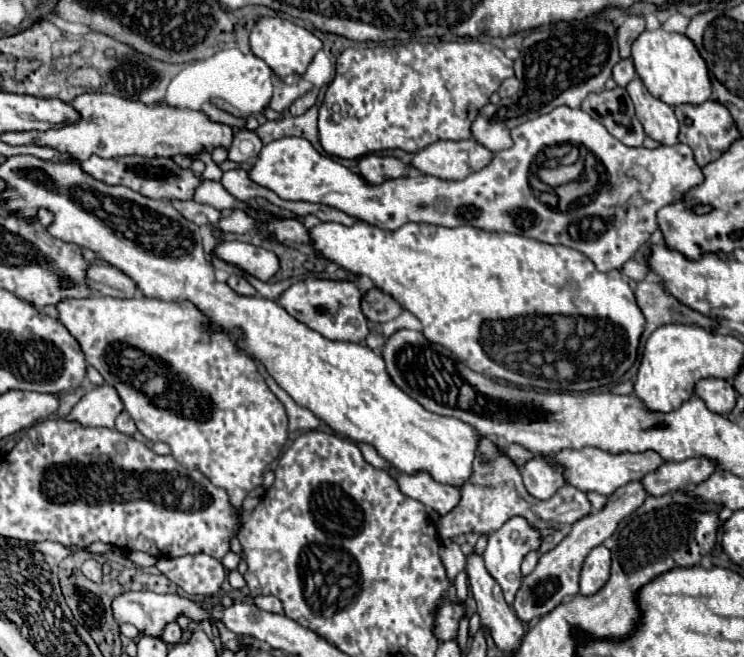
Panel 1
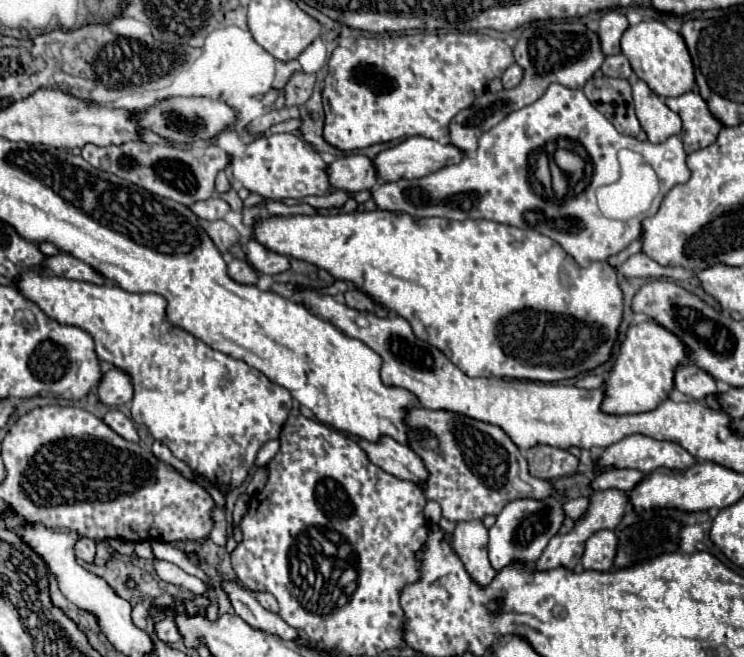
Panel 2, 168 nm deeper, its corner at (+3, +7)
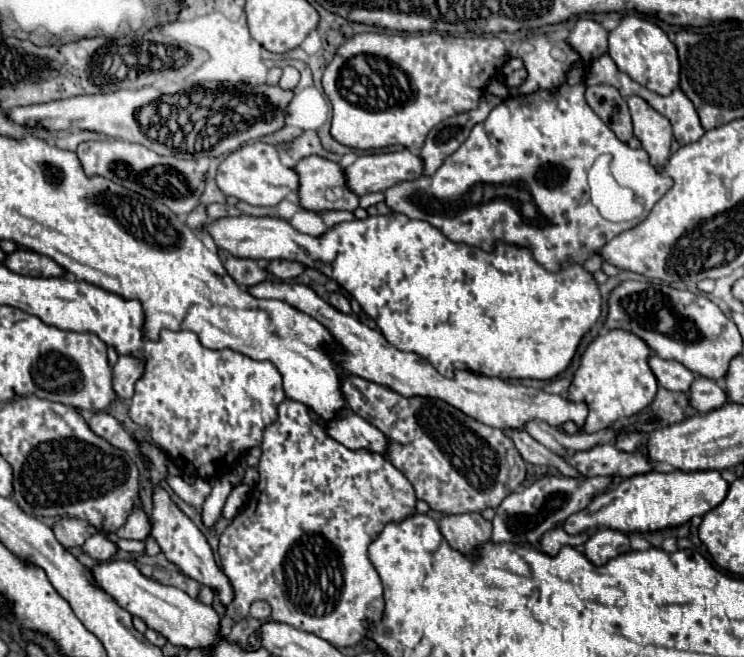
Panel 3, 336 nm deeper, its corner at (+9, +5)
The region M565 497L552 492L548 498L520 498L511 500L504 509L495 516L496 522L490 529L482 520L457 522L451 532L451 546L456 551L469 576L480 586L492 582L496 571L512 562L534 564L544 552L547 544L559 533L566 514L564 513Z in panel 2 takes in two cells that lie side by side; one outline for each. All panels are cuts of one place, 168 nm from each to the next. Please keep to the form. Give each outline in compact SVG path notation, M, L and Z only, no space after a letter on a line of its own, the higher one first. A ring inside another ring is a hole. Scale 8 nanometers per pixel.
M552 492L548 498L520 498L511 500L495 516L496 522L489 529L488 557L496 571L512 562L534 564L544 552L547 544L559 533L566 514L564 513L565 497Z
M482 520L453 524L451 546L456 551L469 576L480 586L487 586L496 576L488 557L489 529Z

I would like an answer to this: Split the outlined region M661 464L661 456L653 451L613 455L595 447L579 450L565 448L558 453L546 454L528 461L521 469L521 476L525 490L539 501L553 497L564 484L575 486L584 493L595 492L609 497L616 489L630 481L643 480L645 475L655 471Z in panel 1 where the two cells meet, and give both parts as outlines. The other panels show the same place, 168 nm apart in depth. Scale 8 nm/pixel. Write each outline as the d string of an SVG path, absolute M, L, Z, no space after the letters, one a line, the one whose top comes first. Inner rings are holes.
M584 447L579 450L565 448L558 453L545 456L548 464L562 469L564 484L575 486L584 493L595 492L607 497L630 481L643 480L645 475L655 471L662 464L661 456L653 451L613 455L595 447Z
M545 455L528 461L521 469L521 476L525 490L539 501L553 497L564 485L562 469L548 464Z

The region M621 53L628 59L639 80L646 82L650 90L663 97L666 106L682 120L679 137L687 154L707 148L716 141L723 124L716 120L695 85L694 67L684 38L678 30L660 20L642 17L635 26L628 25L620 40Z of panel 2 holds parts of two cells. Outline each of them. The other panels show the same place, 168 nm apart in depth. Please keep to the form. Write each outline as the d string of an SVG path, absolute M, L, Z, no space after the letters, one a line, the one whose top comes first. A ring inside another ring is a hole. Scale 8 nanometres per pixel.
M642 17L635 26L628 25L620 40L621 53L628 59L639 80L661 97L677 97L695 89L695 74L691 56L678 30L660 20Z
M697 89L677 97L663 97L666 106L682 120L679 137L687 154L707 148L716 141L723 124L716 120Z

